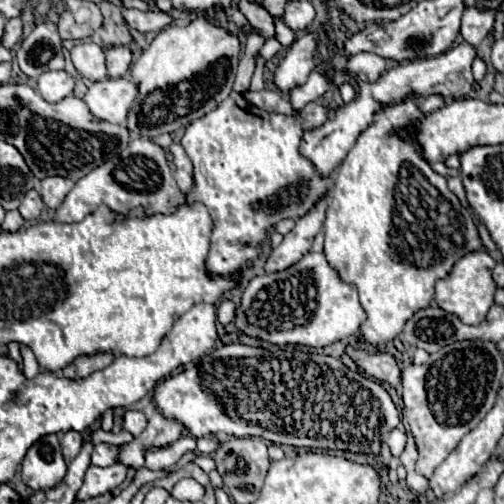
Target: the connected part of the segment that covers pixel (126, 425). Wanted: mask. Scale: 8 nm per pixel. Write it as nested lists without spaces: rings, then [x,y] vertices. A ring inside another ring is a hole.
[[[128,409],[122,417],[122,429],[132,433],[134,437],[138,437],[146,427],[146,417],[142,411],[134,411],[134,409]]]

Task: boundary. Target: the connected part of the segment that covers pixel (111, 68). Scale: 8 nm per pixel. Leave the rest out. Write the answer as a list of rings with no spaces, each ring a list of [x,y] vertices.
[[[118,45],[106,49],[106,65],[108,77],[124,77],[132,63],[132,51],[128,45]]]

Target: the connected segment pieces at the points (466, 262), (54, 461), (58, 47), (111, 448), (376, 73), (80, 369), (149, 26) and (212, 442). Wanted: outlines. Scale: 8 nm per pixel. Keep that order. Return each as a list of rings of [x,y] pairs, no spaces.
[[[474,251],[470,255],[464,255],[454,265],[454,271],[446,279],[436,283],[434,301],[438,303],[440,309],[456,315],[462,323],[480,325],[484,321],[488,309],[494,305],[496,283],[492,279],[492,269],[494,269],[494,259],[486,251]]]
[[[46,435],[30,451],[22,461],[22,481],[34,491],[48,491],[60,485],[66,475],[66,463],[60,453],[58,437]]]
[[[50,21],[36,25],[34,31],[22,41],[16,53],[16,61],[22,73],[32,79],[38,79],[44,71],[64,69],[64,53],[58,27]]]
[[[100,443],[94,447],[94,453],[92,453],[92,465],[98,465],[98,467],[110,467],[114,463],[118,463],[118,445],[108,445],[108,443]]]
[[[358,53],[348,59],[348,69],[362,77],[362,81],[374,83],[386,71],[386,59],[376,53]]]
[[[92,355],[92,357],[82,357],[76,359],[70,367],[62,371],[62,377],[66,379],[84,379],[92,375],[98,369],[106,369],[114,361],[114,355]]]
[[[124,9],[124,19],[128,21],[130,27],[134,27],[136,31],[148,33],[160,33],[162,29],[174,25],[174,17],[162,11],[138,11],[138,9]]]
[[[200,437],[198,439],[198,451],[202,455],[212,455],[216,451],[216,447],[218,447],[218,441],[212,437]]]

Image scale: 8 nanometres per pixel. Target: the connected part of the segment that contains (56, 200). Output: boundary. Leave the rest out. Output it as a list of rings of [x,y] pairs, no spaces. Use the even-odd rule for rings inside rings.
[[[58,177],[44,179],[40,183],[40,195],[50,209],[58,209],[66,199],[66,195],[72,191],[72,187],[74,183],[70,179],[58,179]]]

